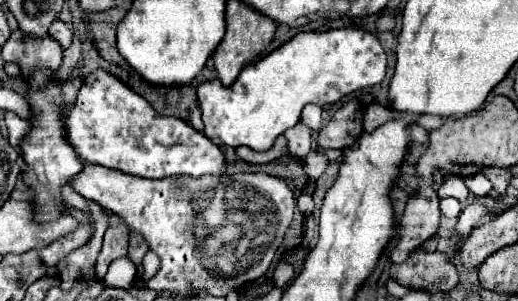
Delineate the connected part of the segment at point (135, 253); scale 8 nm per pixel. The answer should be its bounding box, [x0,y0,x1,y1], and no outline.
[128,233,148,265]

